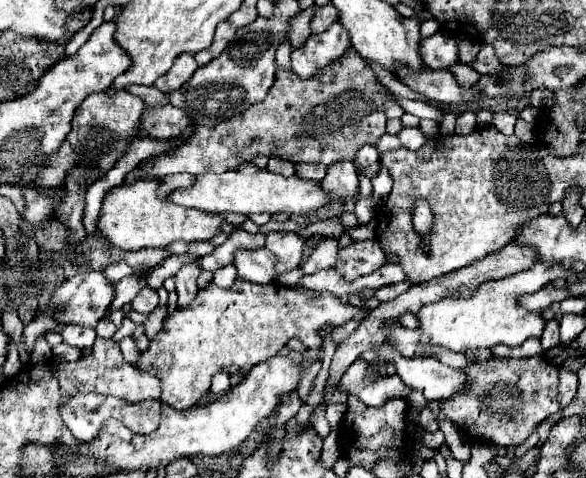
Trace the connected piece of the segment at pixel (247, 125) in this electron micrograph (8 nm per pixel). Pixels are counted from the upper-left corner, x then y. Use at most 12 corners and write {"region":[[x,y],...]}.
{"region":[[354,49],[124,177],[354,161],[392,91]]}

